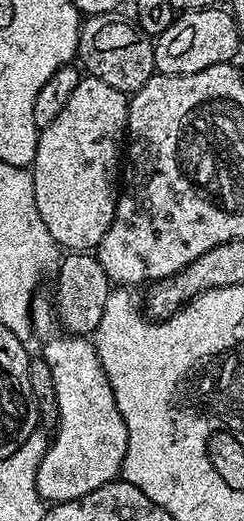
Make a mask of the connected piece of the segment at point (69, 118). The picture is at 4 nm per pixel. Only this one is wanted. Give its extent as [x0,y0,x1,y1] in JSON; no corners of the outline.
[30,75,128,252]

